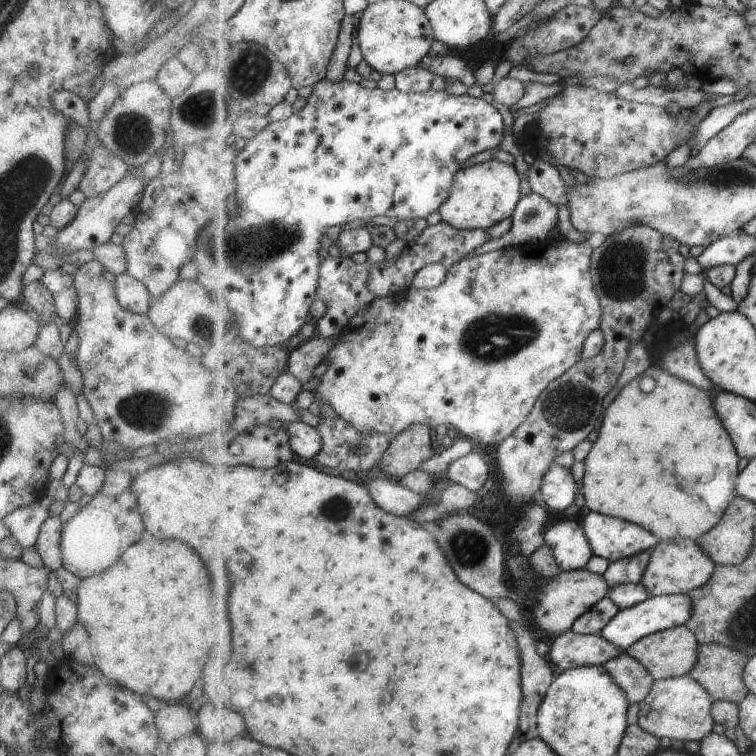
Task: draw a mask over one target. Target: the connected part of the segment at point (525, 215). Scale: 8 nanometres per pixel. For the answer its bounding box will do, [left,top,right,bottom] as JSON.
[464,191,565,259]

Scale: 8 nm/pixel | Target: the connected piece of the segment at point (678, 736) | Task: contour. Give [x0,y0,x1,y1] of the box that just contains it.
[640,673,716,745]

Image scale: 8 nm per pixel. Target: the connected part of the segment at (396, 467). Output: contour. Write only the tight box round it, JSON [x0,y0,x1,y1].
[381,424,434,482]

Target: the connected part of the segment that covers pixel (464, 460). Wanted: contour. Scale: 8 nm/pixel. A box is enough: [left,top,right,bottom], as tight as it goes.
[447,452,490,490]

